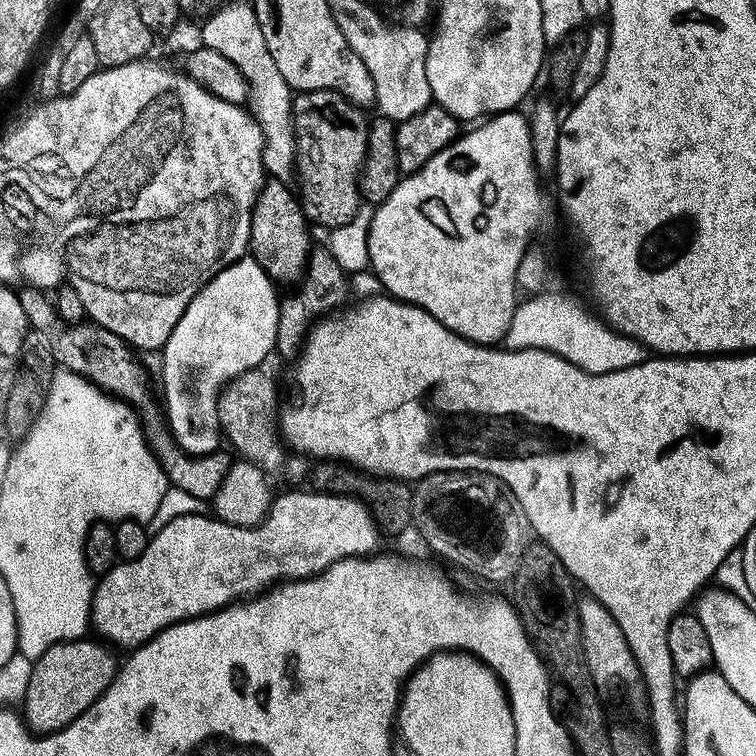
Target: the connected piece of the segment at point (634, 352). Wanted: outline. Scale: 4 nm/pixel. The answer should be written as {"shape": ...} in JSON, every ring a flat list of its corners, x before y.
{"shape":[[563,291,542,293,521,299,516,313,502,341,509,350,518,348,541,348,555,356,566,358,574,366,590,374,606,374,614,370,626,370,635,364,643,364,646,349,630,336,624,336,611,328,595,311,587,312,576,300,571,300]]}

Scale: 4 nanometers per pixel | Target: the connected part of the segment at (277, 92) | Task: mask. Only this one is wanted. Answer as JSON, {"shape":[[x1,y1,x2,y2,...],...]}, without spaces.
{"shape":[[244,48,244,56,240,56,240,60,235,60,234,66,238,66,239,71,244,68,241,73,248,80,250,104,256,107,254,110,251,109,250,115,264,135,262,148,264,171,269,177,288,182,293,179,296,171,296,135,292,117,294,92,289,88,286,78,278,74,278,66,274,66,274,60,268,60,268,53,270,50,260,52,260,56,256,56,256,48]]}

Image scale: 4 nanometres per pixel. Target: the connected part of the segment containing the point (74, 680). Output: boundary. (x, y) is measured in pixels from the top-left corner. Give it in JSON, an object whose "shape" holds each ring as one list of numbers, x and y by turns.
{"shape":[[81,638,78,640,63,640,54,646,50,646,38,659,32,661,32,673,30,674,30,686,26,686,26,694,22,701,22,719,29,729,36,734,61,732,66,725,74,722,110,686,110,682,116,677,118,671,117,653,107,643,99,639]]}

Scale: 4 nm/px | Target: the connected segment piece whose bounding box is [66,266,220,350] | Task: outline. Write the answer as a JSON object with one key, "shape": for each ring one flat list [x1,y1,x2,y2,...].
{"shape":[[208,266,208,270,196,282,192,282,192,286,186,286,184,290,176,294,136,294,136,292,120,294,120,292,110,292,110,290,104,290,100,286,94,286,82,280,80,282,68,280,66,284,80,299,81,306,88,311,87,319,91,323,118,334,118,338,122,338,133,349,156,348,160,350,170,338,174,326,178,326,178,318,182,318,186,306,190,306,190,302,200,293,201,288,209,284,219,273,216,266]]}

